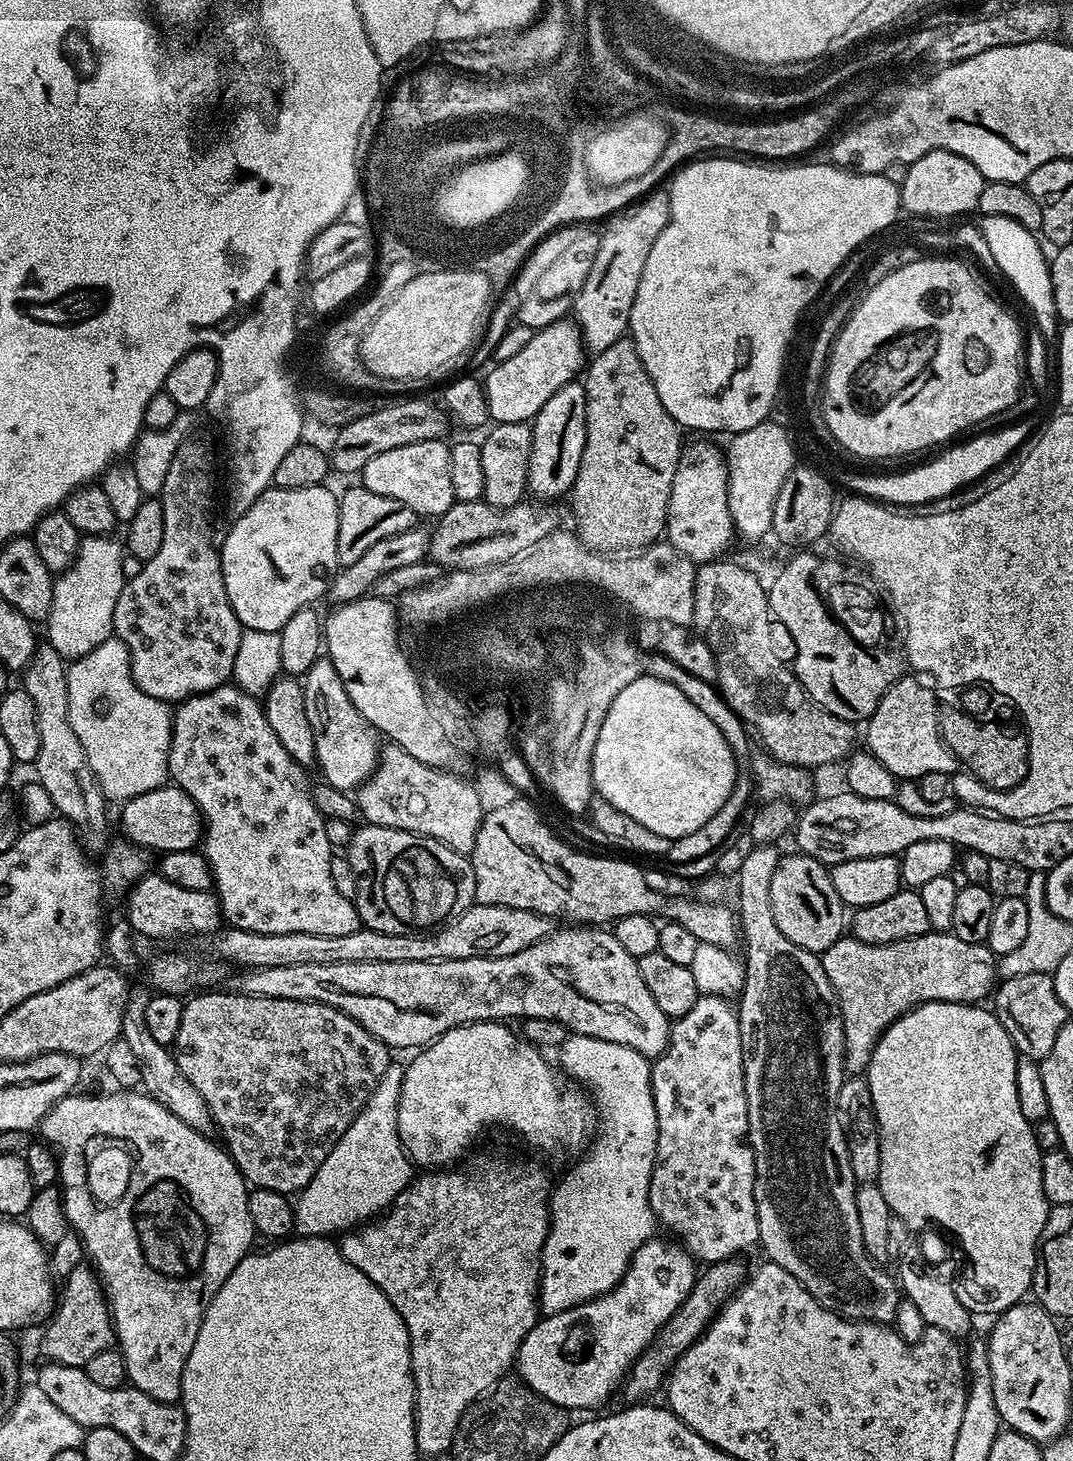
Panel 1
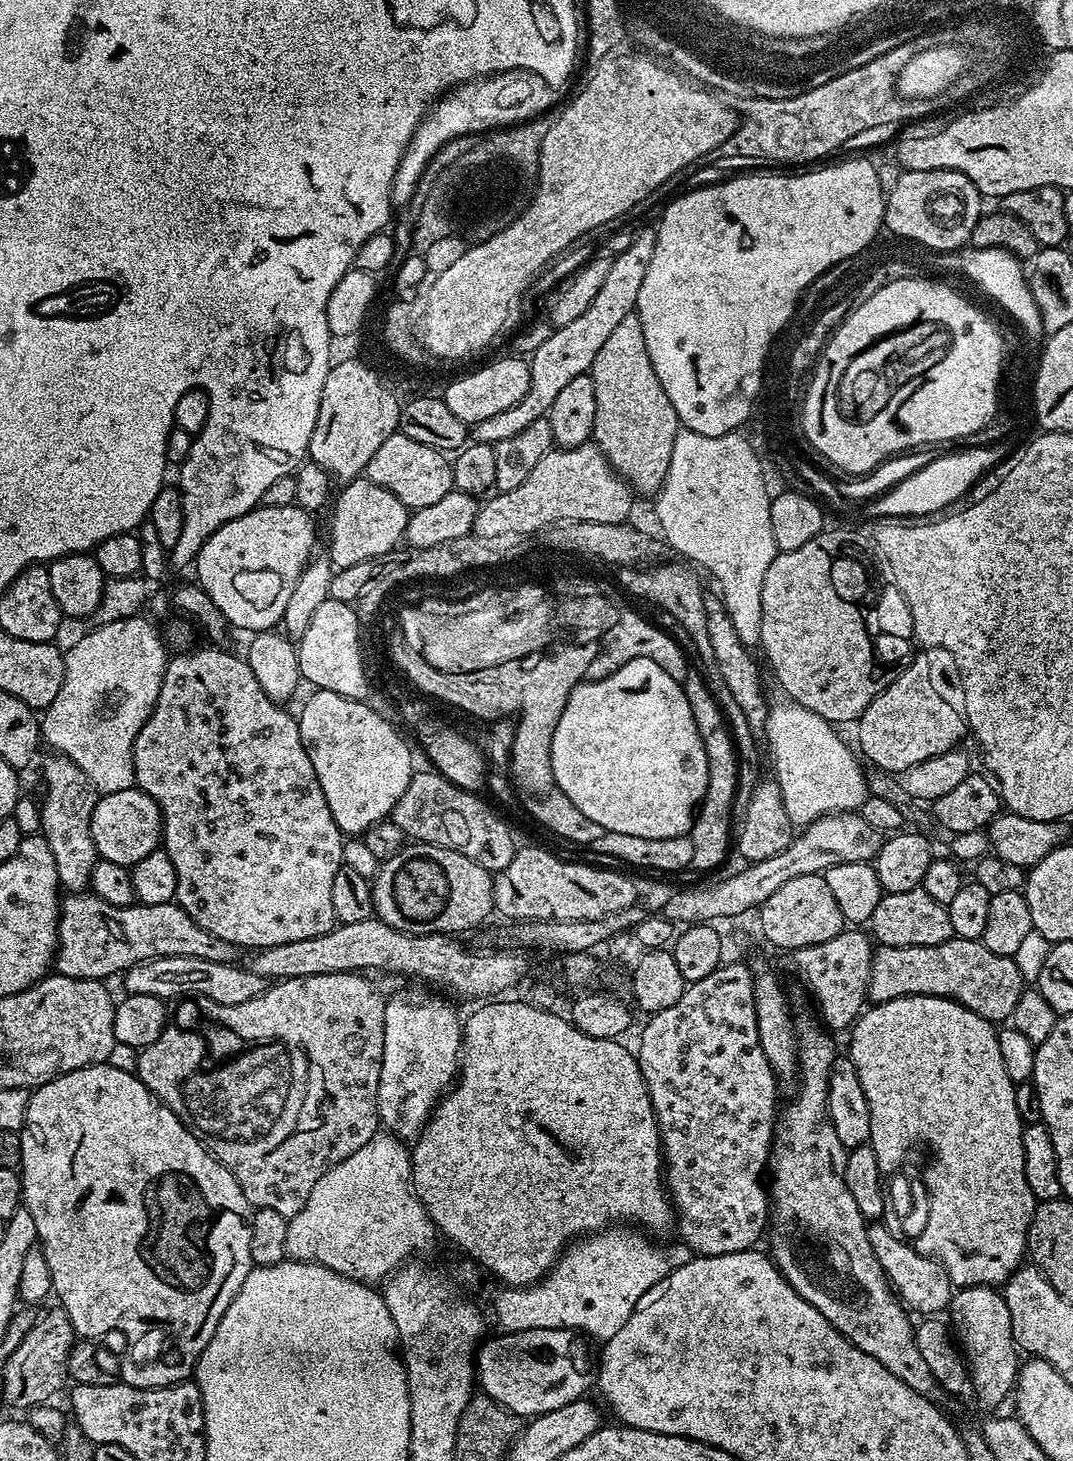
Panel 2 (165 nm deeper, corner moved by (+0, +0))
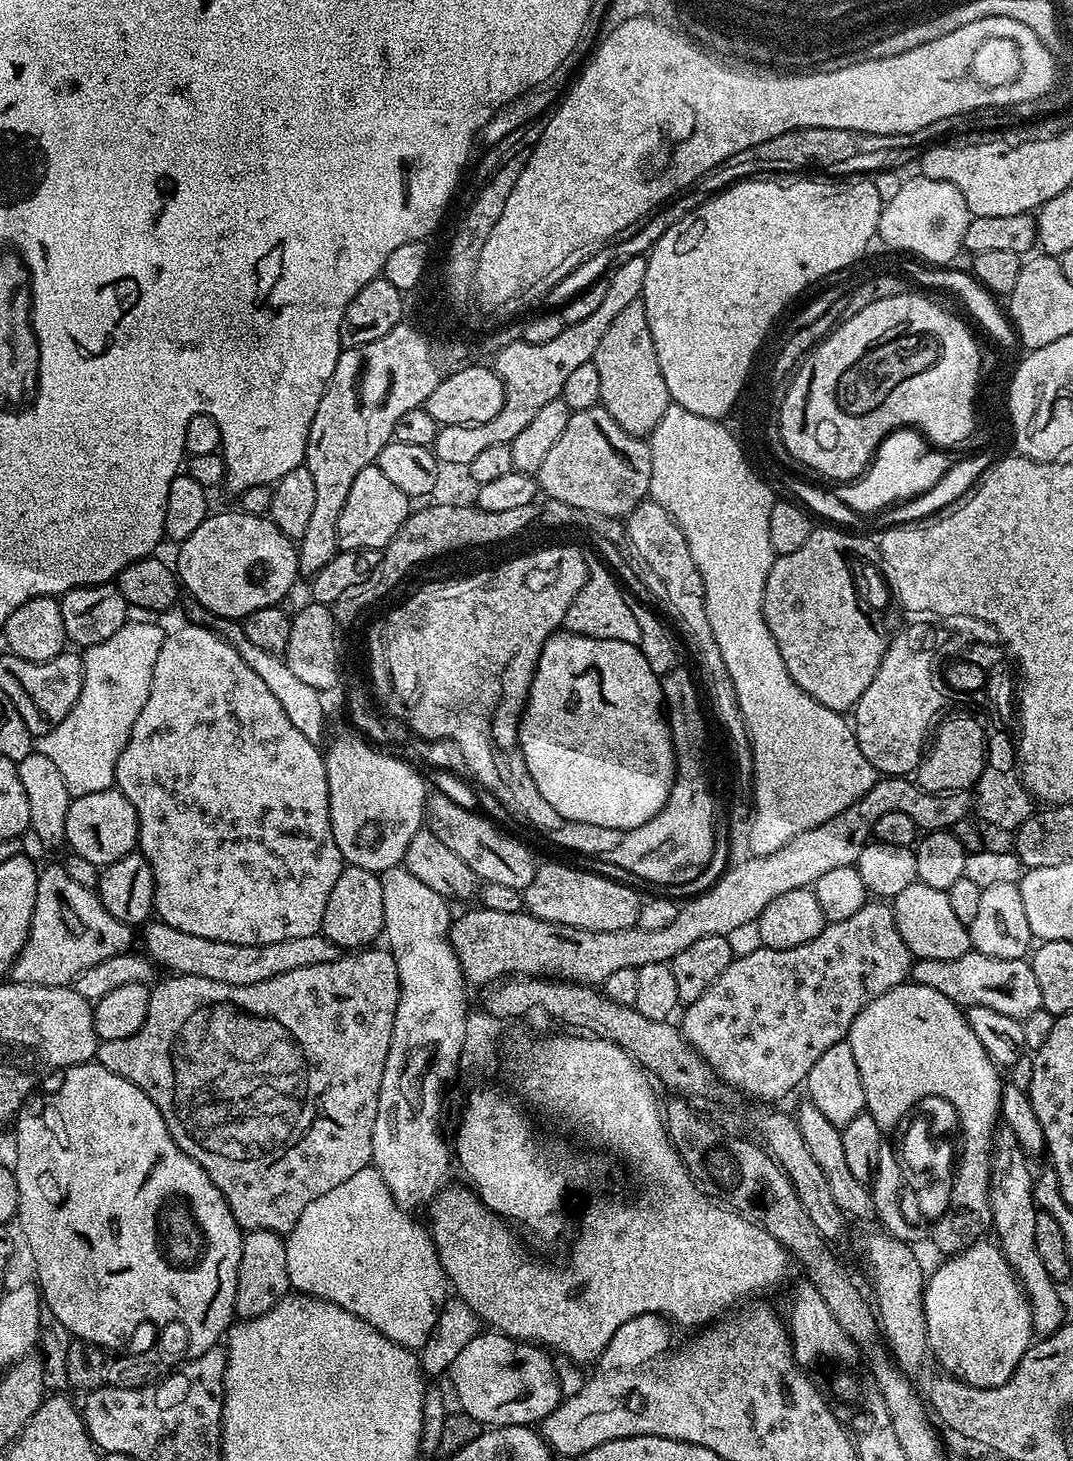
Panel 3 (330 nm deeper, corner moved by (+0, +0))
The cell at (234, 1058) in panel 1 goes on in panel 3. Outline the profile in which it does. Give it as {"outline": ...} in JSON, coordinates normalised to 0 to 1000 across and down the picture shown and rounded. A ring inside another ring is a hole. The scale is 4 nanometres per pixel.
{"outline":[[[350,648],[328,650],[311,658],[281,661],[281,664],[270,664],[270,667],[259,667],[259,669],[248,669],[248,672],[237,672],[233,675],[158,667],[158,671],[150,670],[141,677],[140,691],[136,691],[136,700],[132,700],[129,708],[93,712],[89,715],[89,728],[125,741],[147,757],[162,782],[193,801],[194,806],[208,817],[218,836],[227,843],[271,843],[281,828],[293,820],[300,820],[300,817],[346,797],[356,732],[360,730],[360,721],[363,721],[367,694],[373,682],[371,661],[364,651]],[[185,674],[192,675],[190,682],[185,680],[179,684],[188,687],[199,686],[203,706],[196,710],[196,721],[186,721],[190,724],[181,721],[179,735],[175,735],[173,727],[170,730],[166,728],[173,734],[162,734],[164,730],[160,730],[155,719],[168,698],[164,697],[158,705],[158,684],[171,684],[164,683],[162,679],[179,679],[175,675]]]}

